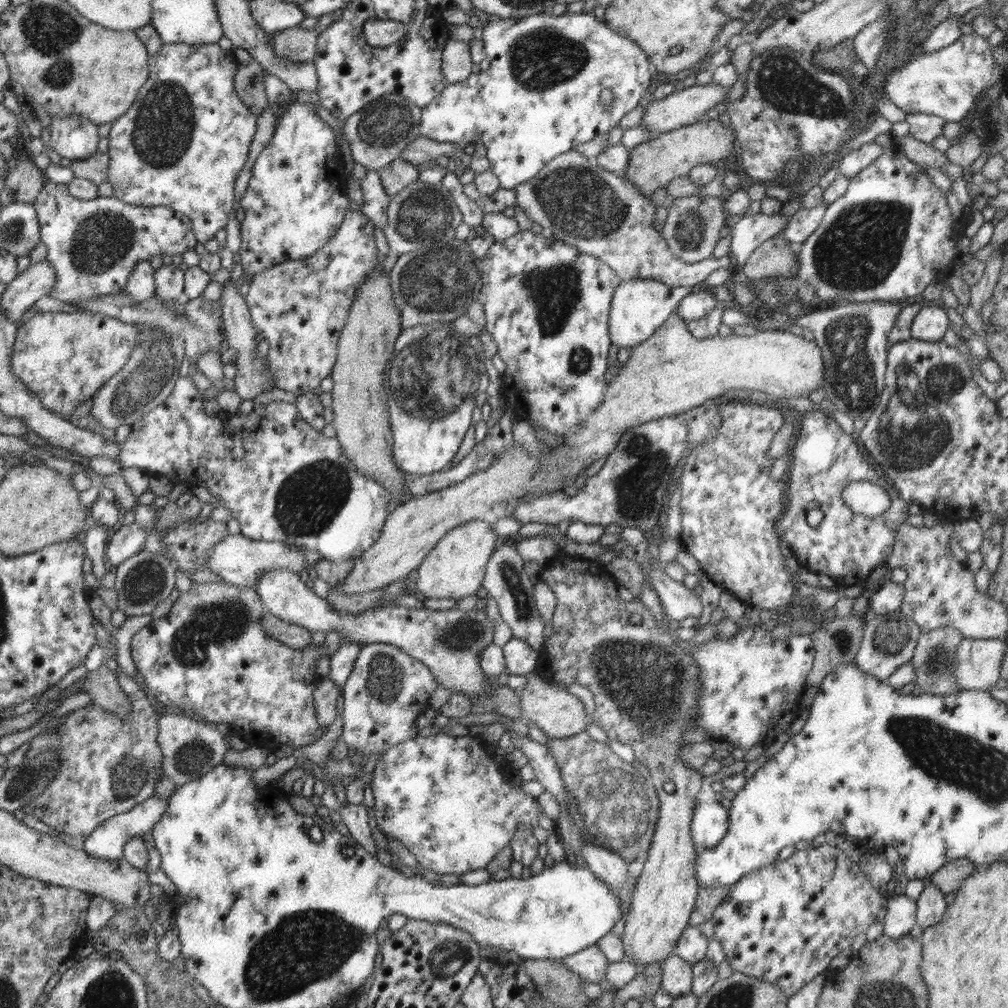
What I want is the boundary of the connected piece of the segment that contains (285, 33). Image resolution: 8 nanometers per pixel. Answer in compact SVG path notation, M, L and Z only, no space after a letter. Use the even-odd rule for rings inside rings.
M298 26L277 31L271 43L275 53L284 60L302 63L314 60L317 38L316 30Z

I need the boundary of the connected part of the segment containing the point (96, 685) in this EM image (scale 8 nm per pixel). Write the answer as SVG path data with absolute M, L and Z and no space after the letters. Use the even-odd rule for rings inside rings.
M106 665L88 671L85 675L86 680L81 691L86 691L92 697L92 703L123 719L131 715L130 699L120 690L118 681Z

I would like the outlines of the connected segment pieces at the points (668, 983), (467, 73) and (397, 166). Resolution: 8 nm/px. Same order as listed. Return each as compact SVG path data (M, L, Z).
M676 954L666 957L661 964L661 986L672 998L692 993L693 965Z
M448 38L442 53L442 73L448 83L460 83L472 75L469 44Z
M398 157L388 166L379 169L378 173L386 194L392 198L411 182L418 181L418 175L422 168Z

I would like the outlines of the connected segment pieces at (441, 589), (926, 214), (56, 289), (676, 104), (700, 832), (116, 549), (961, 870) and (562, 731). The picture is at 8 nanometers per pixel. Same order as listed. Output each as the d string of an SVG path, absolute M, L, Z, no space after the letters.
M469 520L451 528L417 568L416 588L427 599L453 598L457 601L476 595L482 587L486 566L494 553L497 532L491 524L481 520Z
M886 148L878 158L874 159L874 162L868 163L856 176L851 177L845 194L826 208L824 219L803 242L802 248L797 251L797 279L800 285L804 282L812 284L816 296L822 302L828 301L829 308L873 300L898 301L903 304L915 302L920 299L923 290L932 280L943 282L954 270L954 266L963 260L963 257L959 257L959 252L956 249L956 240L958 240L958 232L960 232L958 220L952 218L950 204L948 204L945 194L929 179L925 168L908 160L899 148L896 150Z
M50 180L45 182L41 191L33 203L33 208L38 214L41 241L46 244L46 259L55 270L55 283L49 295L60 302L74 304L75 300L83 298L123 292L128 277L139 262L150 261L160 254L181 255L194 249L197 243L189 217L175 212L172 208L136 207L118 198L106 198L101 195L94 200L80 200L69 194L67 184Z
M716 83L674 91L663 100L650 102L641 123L648 132L660 134L694 125L706 118L707 112L728 100L727 92Z
M721 804L695 806L691 835L698 851L710 850L724 838L729 828L729 812Z
M137 523L122 524L117 531L111 531L105 554L114 567L140 553L145 548L146 531Z
M960 857L945 862L936 872L933 872L928 883L935 884L945 895L956 893L964 879L970 876L979 866L966 857Z
M535 671L533 673L532 678L527 680L524 689L518 695L518 700L521 701L521 713L523 714L521 721L525 721L526 724L529 721L536 724L547 737L553 739L565 739L586 731L586 726L592 720L586 715L582 701L569 694L565 686L544 680Z

